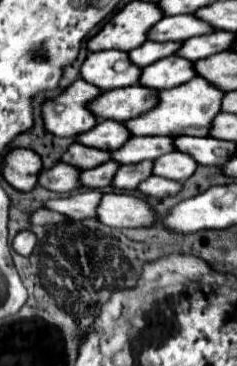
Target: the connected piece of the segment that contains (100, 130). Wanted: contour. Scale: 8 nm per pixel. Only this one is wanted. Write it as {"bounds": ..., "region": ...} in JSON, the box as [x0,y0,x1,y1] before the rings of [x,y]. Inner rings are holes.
{"bounds":[75,121,131,151],"region":[[[99,121],[97,127],[81,133],[75,137],[75,143],[81,143],[85,147],[95,147],[103,151],[115,151],[129,139],[131,135],[125,131],[125,127],[117,121]]]}

